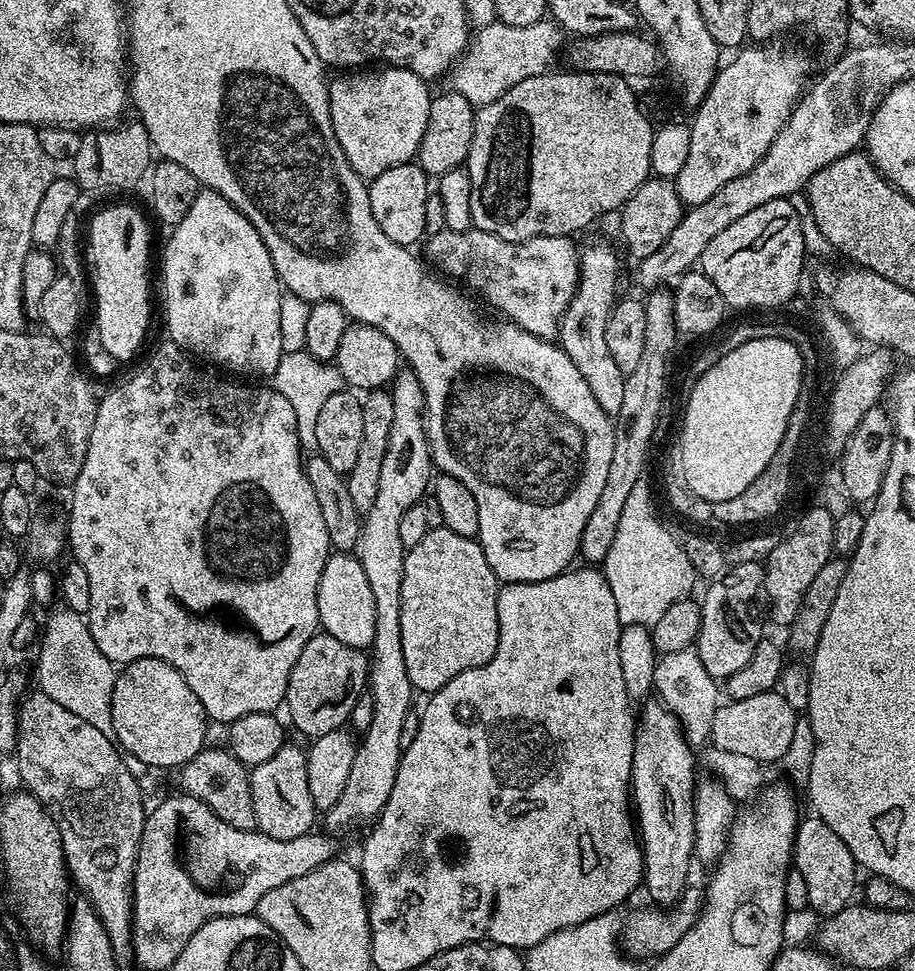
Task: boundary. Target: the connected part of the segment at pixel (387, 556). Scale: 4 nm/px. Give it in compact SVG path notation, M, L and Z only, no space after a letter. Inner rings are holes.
M410 370L397 372L396 379L390 386L390 395L394 406L394 426L390 428L390 442L386 446L386 458L382 460L382 475L378 478L378 494L374 498L374 506L370 506L370 510L362 516L358 545L362 570L366 570L366 579L370 581L370 590L374 593L374 642L370 649L367 683L374 698L374 722L370 722L370 726L362 734L354 756L354 766L350 766L350 775L346 777L346 786L338 802L323 813L322 824L323 820L325 824L323 827L332 834L346 831L351 824L356 824L359 820L375 821L386 806L390 790L394 790L394 778L400 765L402 722L406 722L406 714L414 708L412 705L414 689L406 674L406 661L402 659L402 570L406 549L402 546L402 537L398 535L398 525L402 514L406 514L410 506L423 501L434 480L434 465L432 456L428 453L428 430L424 423L424 391L418 378Z

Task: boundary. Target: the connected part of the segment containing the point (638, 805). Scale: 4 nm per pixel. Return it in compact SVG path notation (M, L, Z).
M649 698L643 703L635 717L635 724L630 800L634 805L638 839L644 849L642 884L645 889L648 887L653 905L672 906L689 886L688 871L694 863L695 794L698 783L696 760L692 757L694 749L684 737L678 718L659 699Z

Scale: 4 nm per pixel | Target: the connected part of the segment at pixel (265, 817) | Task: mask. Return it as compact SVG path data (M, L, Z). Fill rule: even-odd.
M285 742L274 758L262 762L250 772L250 794L254 798L256 828L275 840L298 838L313 831L318 820L314 798L310 798L310 782L306 782L307 751L292 742Z

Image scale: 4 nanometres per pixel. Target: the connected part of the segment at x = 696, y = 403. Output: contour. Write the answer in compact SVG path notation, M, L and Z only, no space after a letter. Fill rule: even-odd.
M782 337L741 339L732 351L726 354L724 358L719 359L710 370L706 370L706 374L702 374L697 379L691 394L686 398L688 405L684 408L684 425L680 428L680 464L678 464L678 468L679 471L683 472L690 490L694 490L694 494L698 494L698 498L706 498L712 505L722 502L726 498L738 498L738 494L742 494L742 490L746 490L746 486L750 486L750 482L754 482L754 478L758 478L758 474L762 474L762 470L766 470L766 466L770 466L770 458L774 458L774 450L778 450L778 446L786 434L790 414L794 410L794 404L798 401L801 389L804 387L802 354L799 353L799 348L794 346L793 342Z

